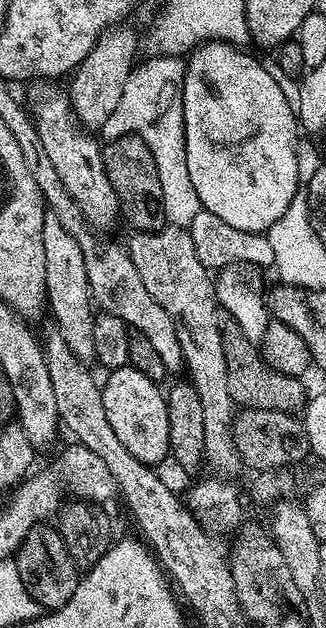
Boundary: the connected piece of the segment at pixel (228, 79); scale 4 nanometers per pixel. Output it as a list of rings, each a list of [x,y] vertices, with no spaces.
[[[227,41],[202,43],[187,56],[186,64],[182,93],[186,169],[201,208],[222,217],[234,229],[267,232],[290,209],[302,187],[296,152],[297,112],[293,104],[288,104],[288,95],[280,88],[281,80],[239,46]]]

